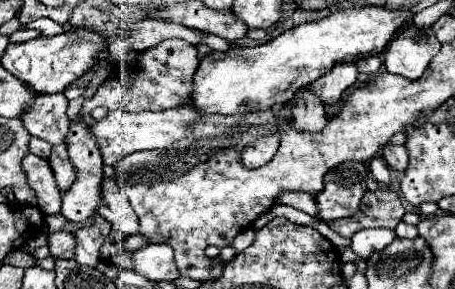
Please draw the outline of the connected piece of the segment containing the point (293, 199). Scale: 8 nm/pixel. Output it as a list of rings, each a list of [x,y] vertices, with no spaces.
[[[281,192],[275,200],[275,204],[287,204],[291,208],[297,208],[309,216],[317,216],[317,208],[315,208],[315,200],[309,192]]]

